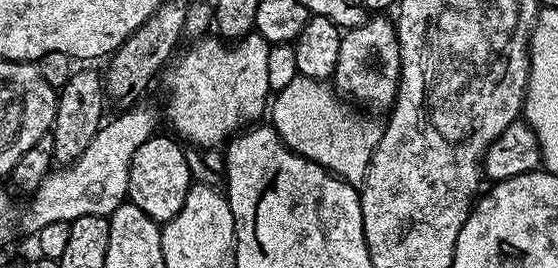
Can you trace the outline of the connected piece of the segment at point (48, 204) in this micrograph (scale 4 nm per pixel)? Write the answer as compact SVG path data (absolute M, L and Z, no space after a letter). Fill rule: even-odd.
M145 103L130 107L116 114L114 121L106 120L101 130L91 139L87 151L79 155L79 159L72 165L54 168L49 174L37 184L31 196L28 198L29 206L21 213L21 225L29 232L36 235L47 223L59 223L68 221L72 223L75 219L83 219L83 215L95 215L96 217L110 217L120 207L126 204L129 195L129 167L135 151L147 143L147 139L158 132L157 113L148 109Z

